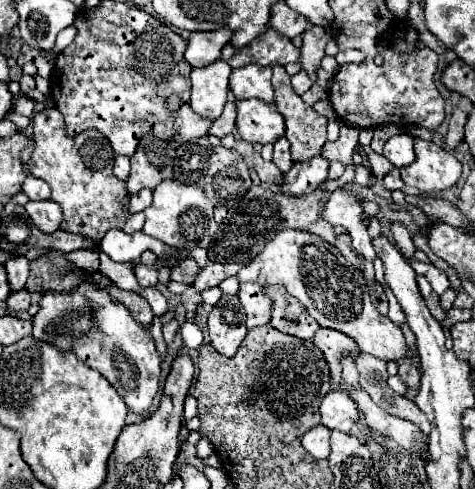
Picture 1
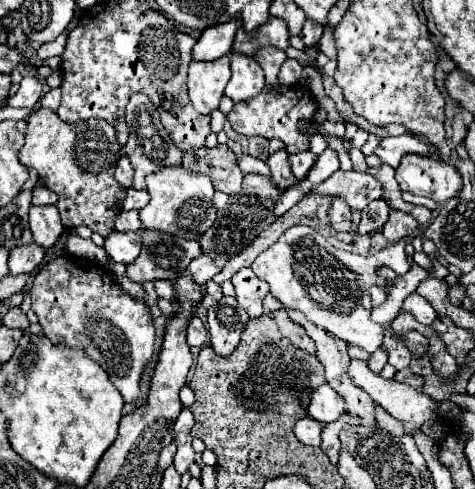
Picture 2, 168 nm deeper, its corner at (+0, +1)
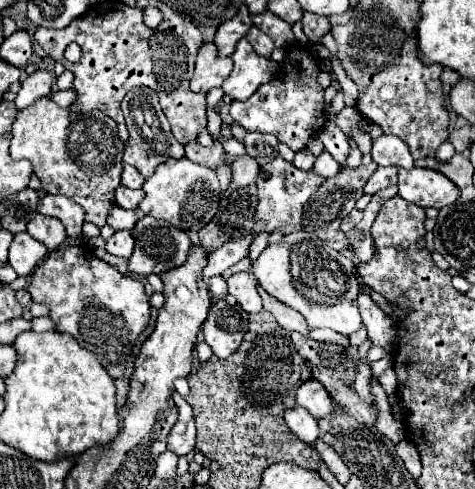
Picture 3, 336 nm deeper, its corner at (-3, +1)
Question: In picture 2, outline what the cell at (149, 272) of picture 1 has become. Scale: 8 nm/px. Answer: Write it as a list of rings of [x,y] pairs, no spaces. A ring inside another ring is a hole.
[[[142,230],[142,252],[140,256],[126,264],[126,276],[132,282],[146,280],[170,280],[174,282],[188,264],[200,254],[200,244],[196,240],[186,240],[158,230]]]

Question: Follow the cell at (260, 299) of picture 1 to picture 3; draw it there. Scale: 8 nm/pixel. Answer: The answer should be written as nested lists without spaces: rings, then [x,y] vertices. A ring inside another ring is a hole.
[[[239,272],[239,274],[233,274],[229,280],[229,294],[235,296],[237,304],[249,312],[249,314],[255,314],[255,312],[261,312],[263,310],[263,304],[261,304],[261,296],[259,296],[259,282],[257,278],[253,276],[253,272]]]

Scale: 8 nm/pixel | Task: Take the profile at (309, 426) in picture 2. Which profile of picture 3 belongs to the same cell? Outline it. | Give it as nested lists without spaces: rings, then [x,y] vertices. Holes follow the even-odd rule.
[[[295,406],[295,408],[287,410],[283,418],[285,418],[287,426],[291,428],[291,432],[297,434],[303,442],[313,444],[317,440],[317,436],[319,436],[317,420],[303,406]]]

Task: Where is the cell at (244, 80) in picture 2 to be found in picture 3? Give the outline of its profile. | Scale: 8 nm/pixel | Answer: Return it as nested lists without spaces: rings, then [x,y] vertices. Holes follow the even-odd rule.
[[[247,38],[237,42],[231,58],[235,66],[223,82],[223,90],[235,100],[247,100],[261,84],[273,80],[275,74],[279,74],[279,64],[255,54]]]

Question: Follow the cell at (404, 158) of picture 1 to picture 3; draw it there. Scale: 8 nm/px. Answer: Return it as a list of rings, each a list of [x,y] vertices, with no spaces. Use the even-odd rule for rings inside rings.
[[[379,136],[377,140],[373,140],[371,156],[379,166],[413,168],[413,156],[409,146],[395,136]]]

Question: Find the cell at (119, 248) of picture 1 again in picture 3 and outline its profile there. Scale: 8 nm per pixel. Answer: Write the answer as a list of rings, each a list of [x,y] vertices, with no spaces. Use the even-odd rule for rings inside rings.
[[[117,230],[109,240],[107,240],[107,252],[113,256],[121,256],[121,258],[129,258],[133,254],[135,248],[135,240],[131,236],[129,230]]]

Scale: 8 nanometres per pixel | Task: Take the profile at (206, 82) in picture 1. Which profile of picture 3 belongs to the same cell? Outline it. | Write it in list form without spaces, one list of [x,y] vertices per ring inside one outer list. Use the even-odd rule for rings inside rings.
[[[203,44],[197,54],[191,90],[207,94],[211,88],[221,86],[231,70],[233,70],[231,58],[219,58],[217,48],[213,44]]]

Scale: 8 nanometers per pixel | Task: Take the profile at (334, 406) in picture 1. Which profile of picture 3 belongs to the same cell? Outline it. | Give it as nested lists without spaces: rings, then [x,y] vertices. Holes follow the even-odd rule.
[[[309,380],[299,386],[297,390],[297,404],[309,410],[313,418],[327,418],[327,414],[333,412],[333,398],[327,394],[327,388],[321,386],[317,380]]]

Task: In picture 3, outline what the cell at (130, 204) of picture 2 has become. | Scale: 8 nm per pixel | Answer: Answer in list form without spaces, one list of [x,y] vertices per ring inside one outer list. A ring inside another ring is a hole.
[[[119,186],[119,188],[115,190],[115,202],[117,202],[117,206],[121,206],[121,208],[125,208],[125,210],[135,210],[141,200],[143,200],[143,190],[141,190],[141,188],[131,190],[131,188]]]

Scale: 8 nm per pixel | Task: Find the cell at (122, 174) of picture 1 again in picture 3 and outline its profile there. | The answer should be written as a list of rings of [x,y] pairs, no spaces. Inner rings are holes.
[[[125,164],[123,174],[121,174],[121,184],[127,186],[127,188],[141,188],[143,182],[145,182],[145,178],[143,178],[143,176],[133,168],[133,166]]]

